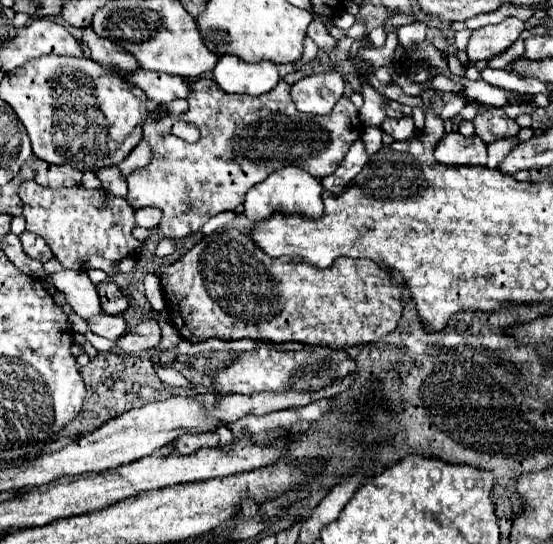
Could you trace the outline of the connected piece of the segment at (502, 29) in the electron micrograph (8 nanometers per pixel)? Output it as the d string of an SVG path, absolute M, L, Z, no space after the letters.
M508 17L501 23L473 30L466 48L469 65L475 65L476 61L500 55L502 49L510 47L518 39L522 29L524 29L524 23L521 20Z

